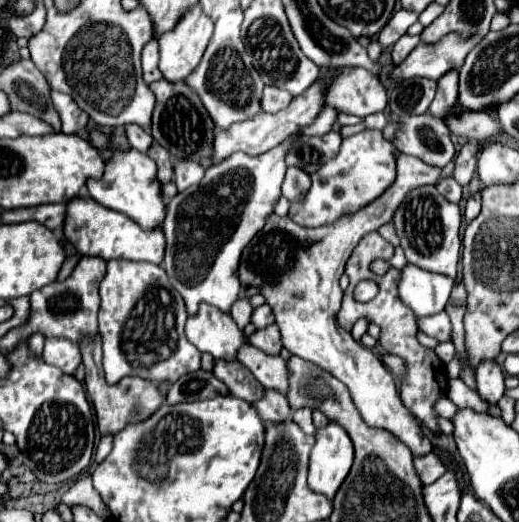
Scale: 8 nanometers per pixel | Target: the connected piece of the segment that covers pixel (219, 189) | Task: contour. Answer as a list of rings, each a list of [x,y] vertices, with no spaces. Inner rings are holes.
[[[323,105],[323,111],[315,117],[315,121],[307,127],[301,127],[297,133],[293,133],[289,139],[285,139],[281,145],[275,149],[259,155],[259,157],[249,157],[245,153],[235,153],[231,159],[225,159],[223,163],[209,167],[205,171],[205,177],[199,185],[189,187],[181,193],[177,193],[169,205],[167,205],[167,217],[163,221],[163,235],[165,235],[165,271],[167,277],[171,279],[171,285],[181,293],[187,305],[187,315],[195,315],[199,311],[201,303],[209,303],[217,307],[223,313],[229,313],[233,303],[239,299],[241,293],[241,281],[239,281],[239,261],[243,249],[249,245],[249,241],[265,227],[265,221],[269,215],[273,215],[275,203],[281,197],[281,183],[287,171],[285,157],[291,149],[291,143],[295,137],[301,135],[325,135],[333,129],[337,123],[339,111],[335,107]]]

